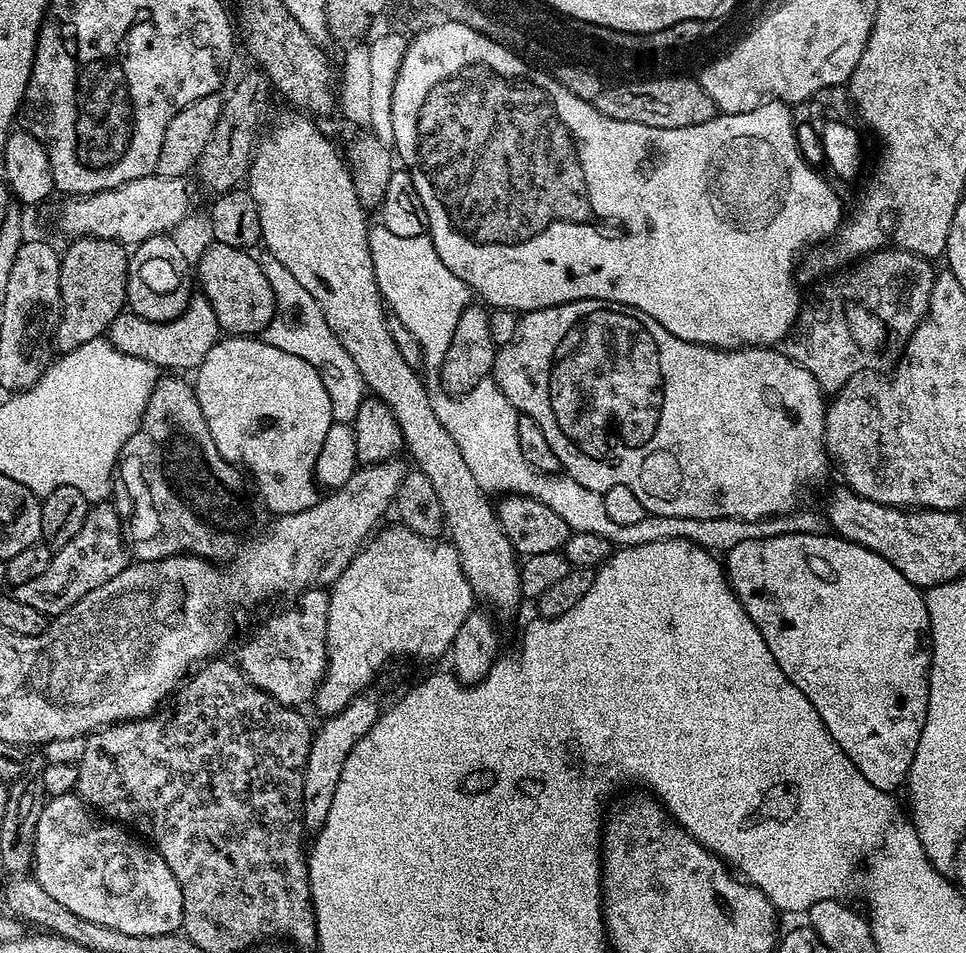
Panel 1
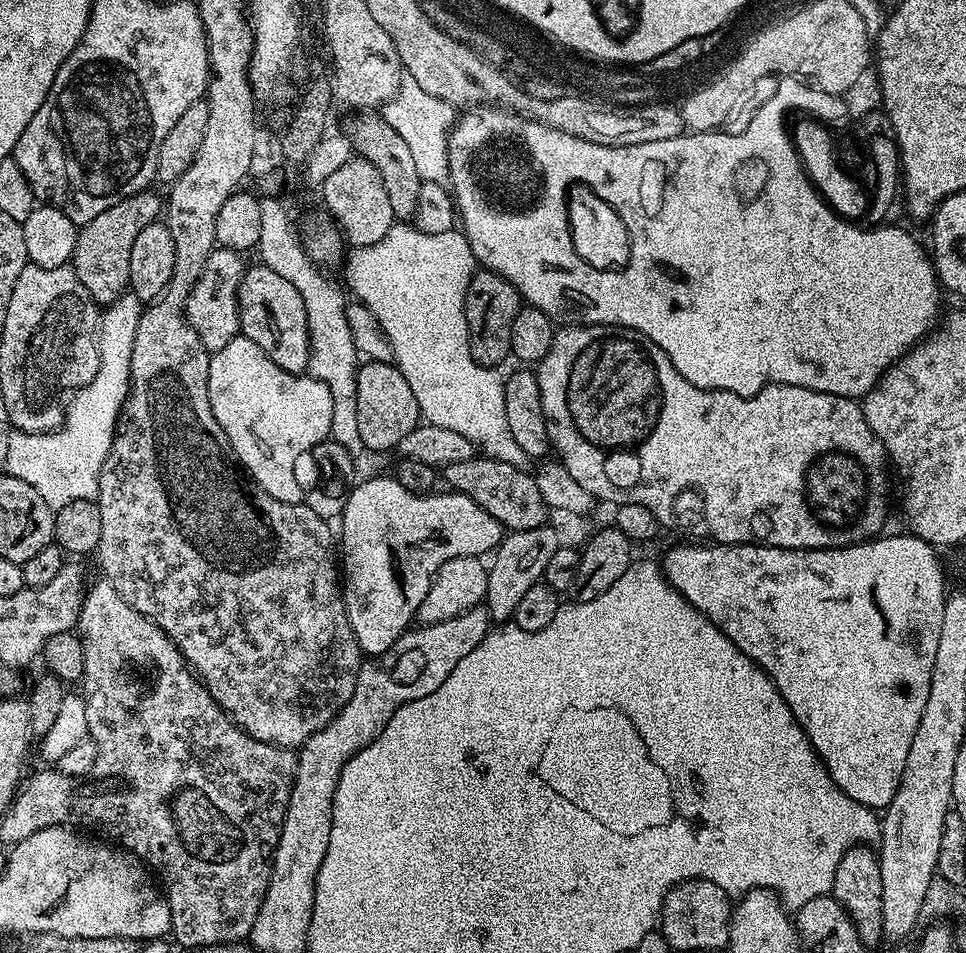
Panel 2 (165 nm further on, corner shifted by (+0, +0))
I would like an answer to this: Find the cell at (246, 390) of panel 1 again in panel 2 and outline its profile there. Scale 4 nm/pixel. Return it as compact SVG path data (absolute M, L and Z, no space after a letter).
M238 335L222 350L211 353L210 378L208 379L208 393L210 406L214 410L214 418L218 418L218 426L226 434L230 446L234 450L241 468L252 477L252 481L270 498L278 498L278 502L302 504L306 500L305 485L300 485L296 477L296 463L300 455L311 453L315 444L329 439L332 427L330 414L334 414L334 402L330 398L330 390L326 390L324 383L311 374L297 374L282 370L270 359L254 342Z

